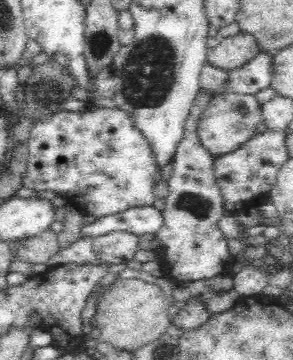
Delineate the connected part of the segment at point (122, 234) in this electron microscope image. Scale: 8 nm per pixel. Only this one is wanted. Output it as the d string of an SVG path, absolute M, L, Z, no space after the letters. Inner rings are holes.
M125 230L106 233L94 238L92 248L97 257L106 259L110 264L126 263L138 251L140 237Z

